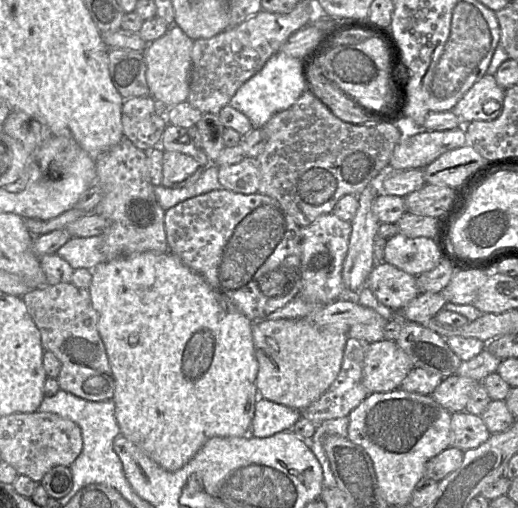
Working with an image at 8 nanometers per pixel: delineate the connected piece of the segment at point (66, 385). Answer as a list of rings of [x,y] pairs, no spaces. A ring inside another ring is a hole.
[[[71,282],[58,283],[33,289],[23,295],[22,299],[39,329],[44,351],[52,352],[61,363],[61,370],[56,378],[59,388],[88,401],[113,399],[115,380],[104,343],[98,332],[98,314],[92,305],[88,289],[78,288]]]

